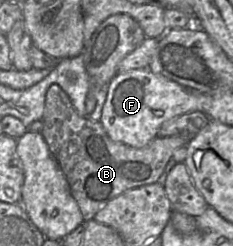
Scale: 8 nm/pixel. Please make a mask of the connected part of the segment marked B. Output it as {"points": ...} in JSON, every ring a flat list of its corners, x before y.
{"points":[[52,84,47,90,42,123,41,134,68,181,84,221,93,220,98,211,123,192,157,182,173,152,186,146,191,139,182,136,156,137,143,148,115,142,100,121,81,117,69,96,57,84]]}

